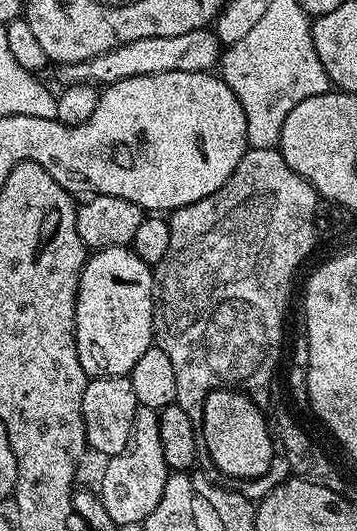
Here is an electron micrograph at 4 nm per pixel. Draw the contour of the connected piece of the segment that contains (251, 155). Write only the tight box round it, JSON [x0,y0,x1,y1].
[153,148,320,426]

